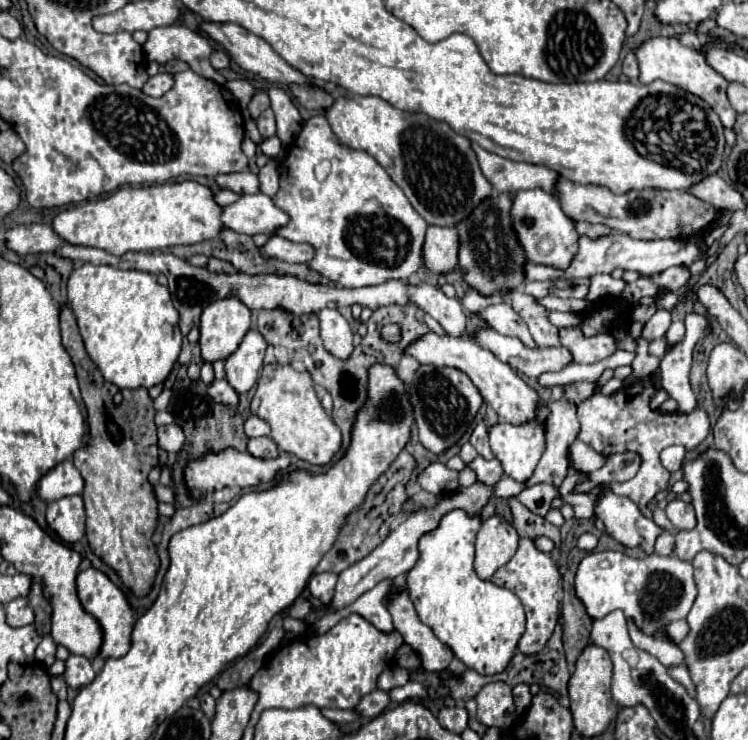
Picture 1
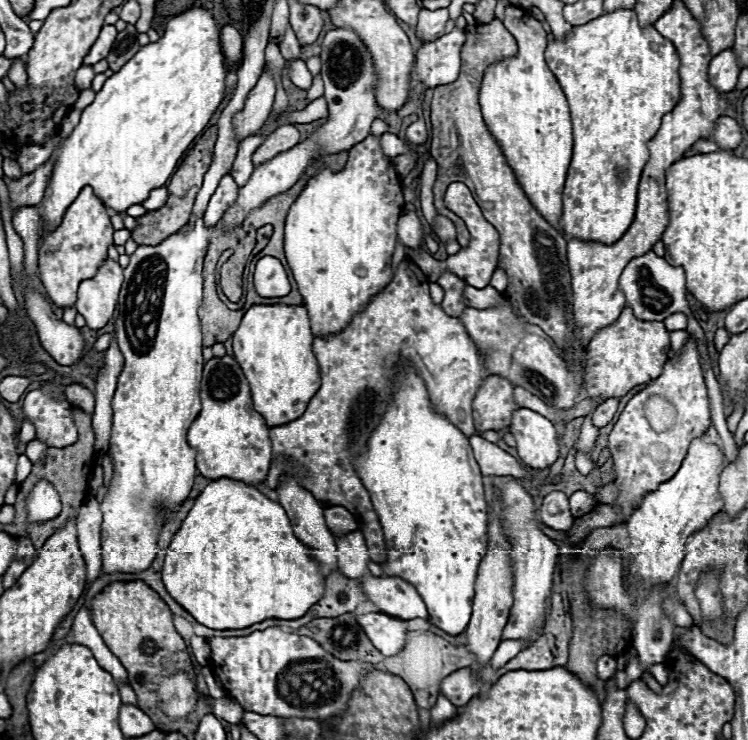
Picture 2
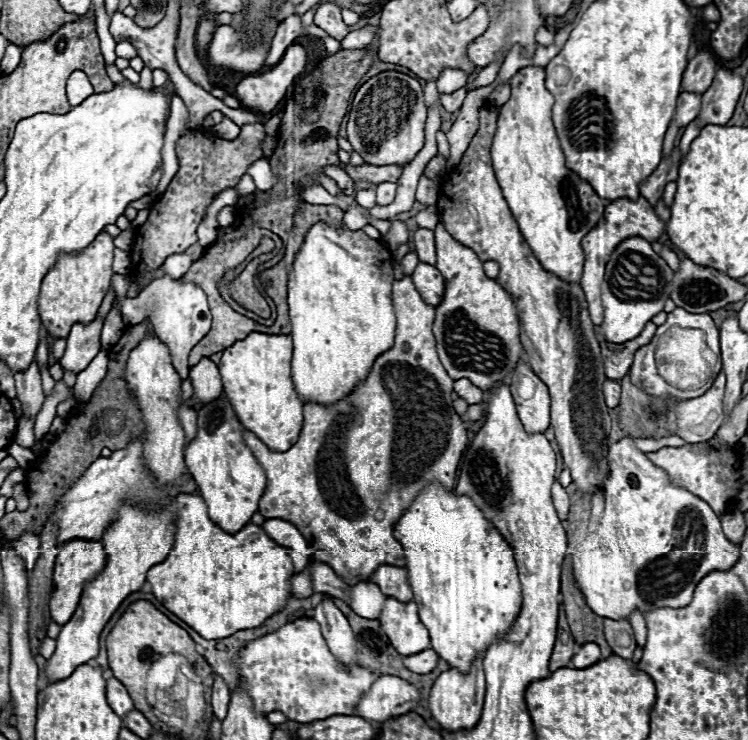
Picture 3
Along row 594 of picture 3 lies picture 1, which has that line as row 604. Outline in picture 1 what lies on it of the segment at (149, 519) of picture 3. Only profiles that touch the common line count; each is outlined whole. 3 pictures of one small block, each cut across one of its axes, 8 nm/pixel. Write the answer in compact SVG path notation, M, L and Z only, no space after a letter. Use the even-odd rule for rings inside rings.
M88 568L76 576L76 588L78 588L78 598L82 602L82 608L94 616L102 628L102 646L100 646L100 658L120 658L130 650L130 634L132 634L132 624L134 624L134 610L130 608L124 592L110 582L110 578L96 570Z

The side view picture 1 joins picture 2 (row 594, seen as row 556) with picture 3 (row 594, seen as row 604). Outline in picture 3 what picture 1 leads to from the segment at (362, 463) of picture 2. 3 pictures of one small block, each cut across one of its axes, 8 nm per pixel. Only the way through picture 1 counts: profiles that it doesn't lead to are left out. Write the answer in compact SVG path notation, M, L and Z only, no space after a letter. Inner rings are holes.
M430 484L416 496L412 506L394 526L394 536L406 552L408 582L414 590L420 620L430 632L432 650L436 650L436 654L452 668L466 674L478 656L484 656L494 642L502 640L510 632L516 616L520 614L522 588L510 546L468 496L456 496L440 484Z

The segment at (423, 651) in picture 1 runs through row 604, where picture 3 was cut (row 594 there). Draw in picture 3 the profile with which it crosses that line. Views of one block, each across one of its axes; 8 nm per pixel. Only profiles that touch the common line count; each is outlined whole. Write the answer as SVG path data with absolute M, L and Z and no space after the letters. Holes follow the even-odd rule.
M384 564L374 572L370 582L378 584L386 596L396 598L398 602L410 602L414 598L406 568L388 568L388 564Z

